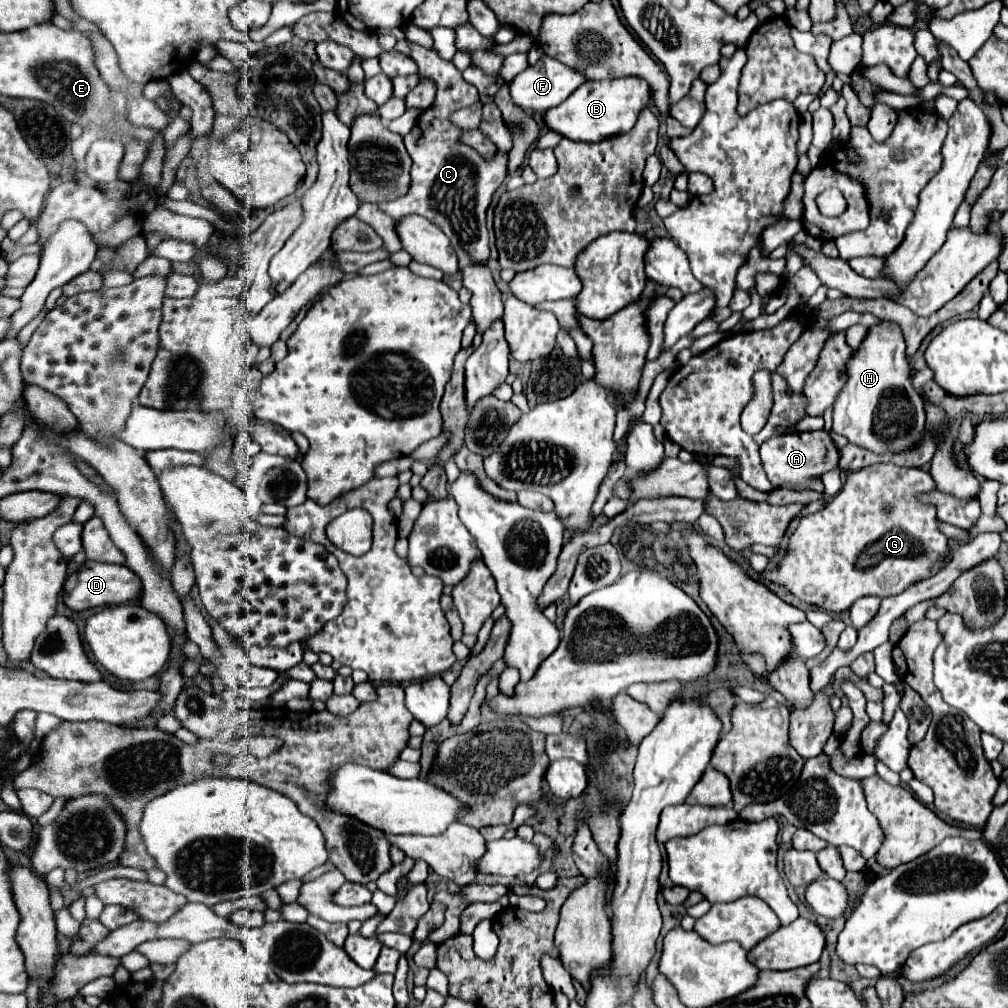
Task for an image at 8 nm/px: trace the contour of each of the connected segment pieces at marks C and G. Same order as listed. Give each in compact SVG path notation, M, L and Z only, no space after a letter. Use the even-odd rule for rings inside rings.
M405 38L397 40L395 48L417 62L419 74L425 74L437 82L437 98L433 106L425 110L421 122L417 122L405 136L405 148L413 160L409 192L393 202L382 203L383 212L393 216L395 220L419 214L437 224L451 240L451 246L457 250L461 268L465 268L469 262L487 262L489 236L485 226L485 212L493 200L493 194L507 176L507 156L497 152L497 158L493 158L493 162L485 162L475 150L459 144L461 128L451 124L449 116L455 110L477 102L479 92L473 84L463 80L453 62L445 62L437 56L435 50L427 50Z
M875 464L849 474L841 492L821 512L801 518L797 530L789 538L779 566L769 572L769 580L785 586L791 594L807 604L843 614L863 596L895 596L907 590L911 584L935 576L951 562L953 552L949 550L947 536L943 536L939 530L937 508L919 500L921 494L929 494L933 490L937 490L933 476L919 468Z

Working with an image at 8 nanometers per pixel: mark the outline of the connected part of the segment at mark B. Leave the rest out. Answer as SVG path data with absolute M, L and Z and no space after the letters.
M617 78L617 80L589 80L577 94L571 94L557 110L545 114L545 124L549 130L559 132L569 140L599 142L601 138L611 138L629 132L639 112L651 102L651 88L643 78Z

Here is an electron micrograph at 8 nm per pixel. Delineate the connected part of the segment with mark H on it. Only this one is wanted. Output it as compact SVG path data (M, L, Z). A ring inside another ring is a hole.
M881 322L869 330L861 348L847 364L847 384L841 390L835 406L833 406L833 432L845 436L849 444L861 446L875 454L885 452L909 452L921 444L925 438L925 408L921 394L911 386L911 368L905 354L905 340L901 328L893 322Z

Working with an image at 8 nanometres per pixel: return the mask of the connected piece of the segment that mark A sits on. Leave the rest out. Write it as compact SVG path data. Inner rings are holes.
M827 430L795 432L795 434L785 434L781 438L769 438L767 442L763 442L761 444L761 462L763 462L765 474L775 490L787 488L787 490L803 492L803 490L807 490L809 480L815 480L815 478L821 480L827 472L831 472L839 466L839 450Z

